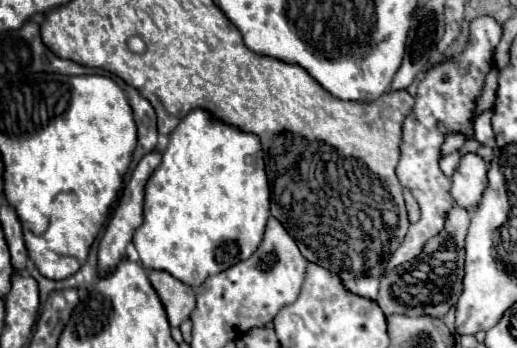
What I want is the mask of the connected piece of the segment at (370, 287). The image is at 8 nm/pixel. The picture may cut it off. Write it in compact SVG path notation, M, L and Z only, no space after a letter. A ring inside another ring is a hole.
M359 277L359 279L351 279L345 283L347 291L357 293L361 297L373 297L377 299L377 289L379 289L379 281L375 277Z

